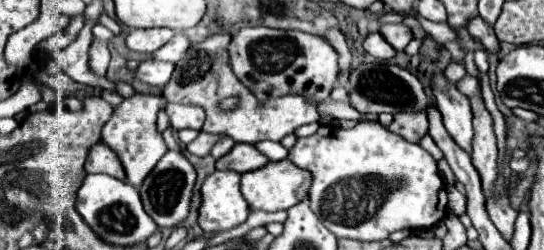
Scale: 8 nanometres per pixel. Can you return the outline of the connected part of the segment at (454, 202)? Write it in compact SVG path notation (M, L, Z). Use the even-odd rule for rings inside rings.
M447 186L447 192L449 192L449 210L457 216L465 214L465 196L455 186Z

